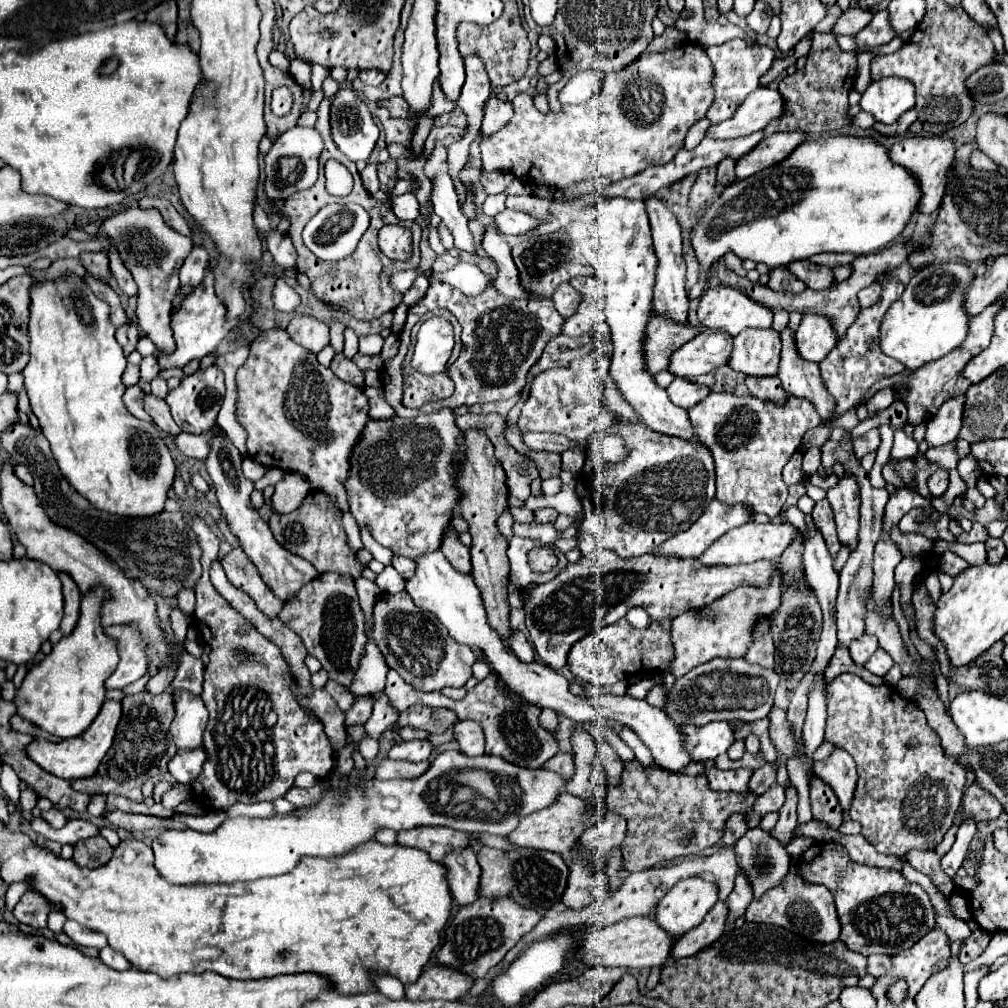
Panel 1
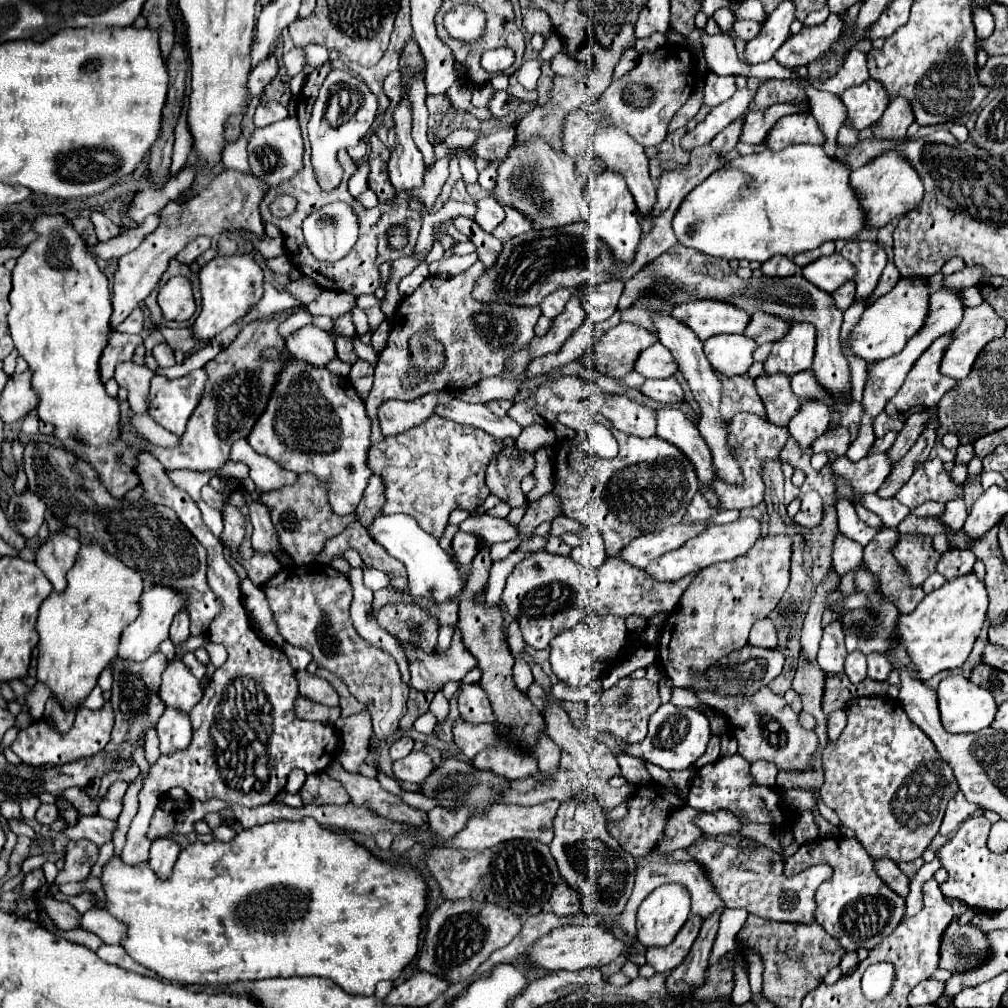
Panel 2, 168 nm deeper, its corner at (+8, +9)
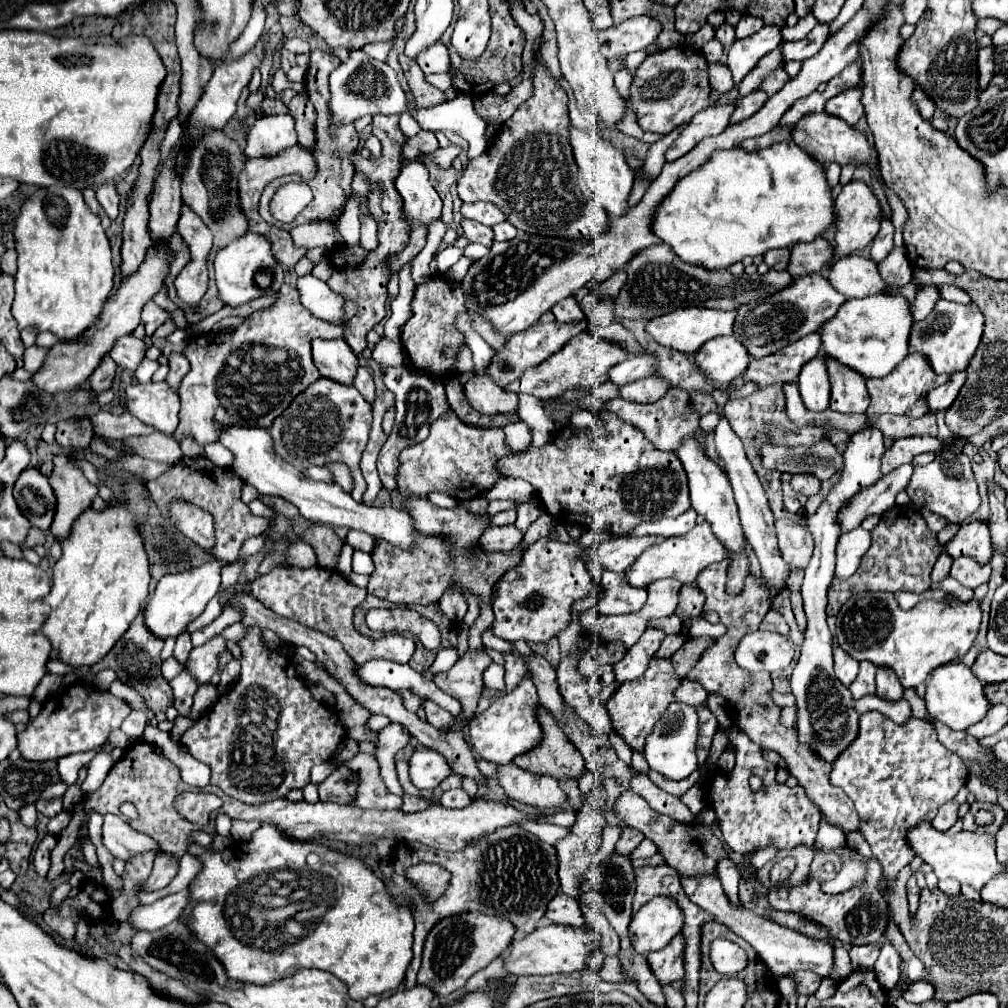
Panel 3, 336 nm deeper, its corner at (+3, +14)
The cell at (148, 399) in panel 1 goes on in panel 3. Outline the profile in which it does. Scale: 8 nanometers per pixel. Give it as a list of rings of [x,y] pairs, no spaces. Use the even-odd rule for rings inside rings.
[[[127,334],[125,338],[119,338],[115,346],[111,348],[109,356],[125,370],[135,370],[141,360],[145,358],[145,344],[143,340],[135,338],[135,334]]]

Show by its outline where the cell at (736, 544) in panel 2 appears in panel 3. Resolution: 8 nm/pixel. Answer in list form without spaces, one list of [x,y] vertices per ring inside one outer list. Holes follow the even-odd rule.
[[[703,522],[703,524],[697,524],[685,536],[667,538],[659,544],[649,546],[649,550],[643,550],[643,554],[637,558],[637,562],[633,562],[633,566],[629,566],[629,570],[625,572],[625,582],[633,588],[647,588],[651,582],[661,580],[661,578],[677,578],[685,584],[685,582],[693,582],[697,578],[697,574],[703,568],[707,568],[709,564],[721,562],[725,558],[727,558],[727,550],[715,538],[715,534],[711,532],[711,526],[707,522]]]

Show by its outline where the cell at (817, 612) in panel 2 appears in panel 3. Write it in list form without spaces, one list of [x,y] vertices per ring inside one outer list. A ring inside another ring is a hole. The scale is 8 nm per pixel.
[[[855,528],[839,538],[837,544],[837,568],[835,574],[837,578],[849,578],[857,568],[861,558],[871,546],[871,534],[863,528]]]

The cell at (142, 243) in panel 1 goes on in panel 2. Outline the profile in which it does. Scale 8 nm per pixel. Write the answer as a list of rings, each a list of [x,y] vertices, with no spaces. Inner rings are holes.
[[[158,343],[158,345],[154,345],[152,355],[154,355],[154,359],[158,361],[160,367],[172,367],[172,365],[176,363],[176,361],[174,361],[174,351],[168,347],[168,343]]]

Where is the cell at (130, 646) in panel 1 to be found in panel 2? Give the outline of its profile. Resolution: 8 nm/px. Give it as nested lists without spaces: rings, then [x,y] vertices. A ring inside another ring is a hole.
[[[154,585],[152,589],[144,591],[142,597],[140,597],[140,613],[138,613],[138,617],[128,627],[124,627],[124,631],[122,631],[120,645],[118,645],[118,659],[136,661],[136,663],[146,661],[154,651],[158,651],[158,645],[164,639],[168,639],[168,629],[170,629],[172,617],[182,607],[186,607],[182,595],[172,591],[170,587]]]

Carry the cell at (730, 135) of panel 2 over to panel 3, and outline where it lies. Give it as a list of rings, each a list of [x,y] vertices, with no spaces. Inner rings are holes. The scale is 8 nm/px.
[[[755,90],[755,92],[751,92],[749,96],[741,98],[741,100],[739,100],[739,106],[737,106],[735,112],[731,114],[731,122],[741,122],[741,120],[753,116],[757,110],[761,110],[761,106],[767,102],[767,98],[769,98],[769,96],[767,96],[763,90]]]

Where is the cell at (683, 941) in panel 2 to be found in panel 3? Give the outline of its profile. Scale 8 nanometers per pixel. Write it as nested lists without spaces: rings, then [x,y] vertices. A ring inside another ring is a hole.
[[[677,934],[669,942],[669,946],[647,954],[649,968],[653,970],[653,974],[661,986],[675,984],[683,978],[683,974],[685,974],[685,970],[683,970],[683,948],[685,948],[683,936]]]

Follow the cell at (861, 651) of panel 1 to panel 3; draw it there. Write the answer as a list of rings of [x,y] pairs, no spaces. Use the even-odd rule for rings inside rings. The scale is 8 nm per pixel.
[[[861,662],[859,676],[855,682],[849,686],[853,698],[863,698],[867,694],[875,694],[875,666],[871,662]]]

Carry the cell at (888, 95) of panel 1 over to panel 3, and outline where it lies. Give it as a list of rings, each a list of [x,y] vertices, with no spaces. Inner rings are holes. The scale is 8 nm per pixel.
[[[861,86],[847,90],[847,92],[841,92],[839,96],[831,98],[825,104],[825,112],[835,118],[847,120],[847,124],[855,126],[859,122],[859,118],[865,114],[863,104],[861,104]]]

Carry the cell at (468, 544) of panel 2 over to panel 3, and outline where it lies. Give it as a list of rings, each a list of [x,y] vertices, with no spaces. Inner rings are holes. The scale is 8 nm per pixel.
[[[515,524],[509,526],[489,526],[489,530],[485,530],[485,534],[481,534],[479,544],[485,550],[501,550],[501,552],[509,552],[517,546],[517,542],[523,540],[523,532],[515,528]]]

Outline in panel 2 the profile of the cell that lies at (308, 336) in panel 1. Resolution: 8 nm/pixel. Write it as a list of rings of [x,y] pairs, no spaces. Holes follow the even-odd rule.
[[[306,325],[288,335],[286,349],[292,351],[292,355],[296,355],[298,359],[308,361],[316,367],[324,367],[328,361],[336,357],[334,339],[314,325]]]

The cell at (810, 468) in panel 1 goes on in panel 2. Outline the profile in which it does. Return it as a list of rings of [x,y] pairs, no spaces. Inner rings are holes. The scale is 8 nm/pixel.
[[[804,401],[800,413],[794,415],[788,423],[790,435],[806,455],[812,455],[812,441],[826,433],[828,419],[828,407],[822,401]]]

